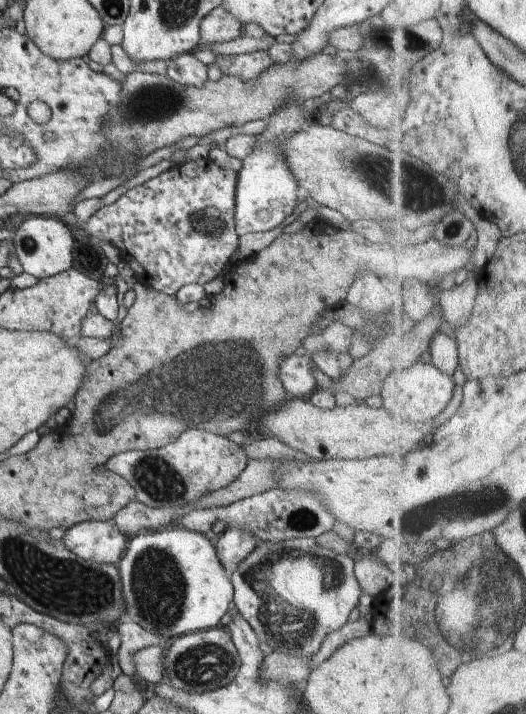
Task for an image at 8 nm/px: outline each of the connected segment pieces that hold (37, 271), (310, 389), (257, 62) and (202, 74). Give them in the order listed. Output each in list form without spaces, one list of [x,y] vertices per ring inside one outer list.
[[[42,215],[28,216],[18,227],[16,236],[12,240],[24,272],[38,279],[46,279],[73,268],[74,240],[66,224],[58,218]]]
[[[310,352],[302,356],[289,355],[279,367],[279,380],[292,398],[309,398],[319,390],[314,378],[314,367],[317,366]]]
[[[257,51],[250,55],[218,55],[216,66],[224,75],[240,76],[244,81],[257,80],[272,64],[267,51]]]
[[[193,52],[183,53],[168,61],[166,72],[168,77],[181,86],[200,87],[206,83],[207,66],[199,62]]]

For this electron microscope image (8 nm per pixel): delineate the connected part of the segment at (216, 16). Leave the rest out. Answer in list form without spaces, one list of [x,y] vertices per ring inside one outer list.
[[[222,6],[212,10],[200,24],[201,44],[222,43],[244,34],[244,26]]]

